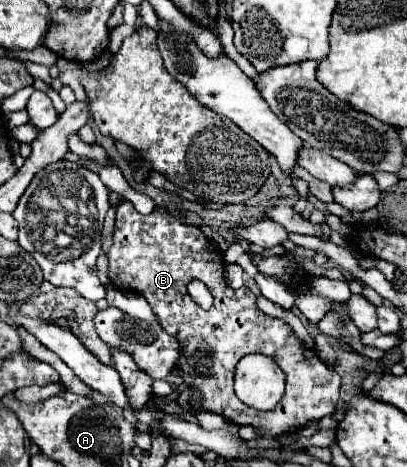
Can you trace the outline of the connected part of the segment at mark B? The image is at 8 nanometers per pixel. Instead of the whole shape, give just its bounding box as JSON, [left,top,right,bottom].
[107,200,341,436]

